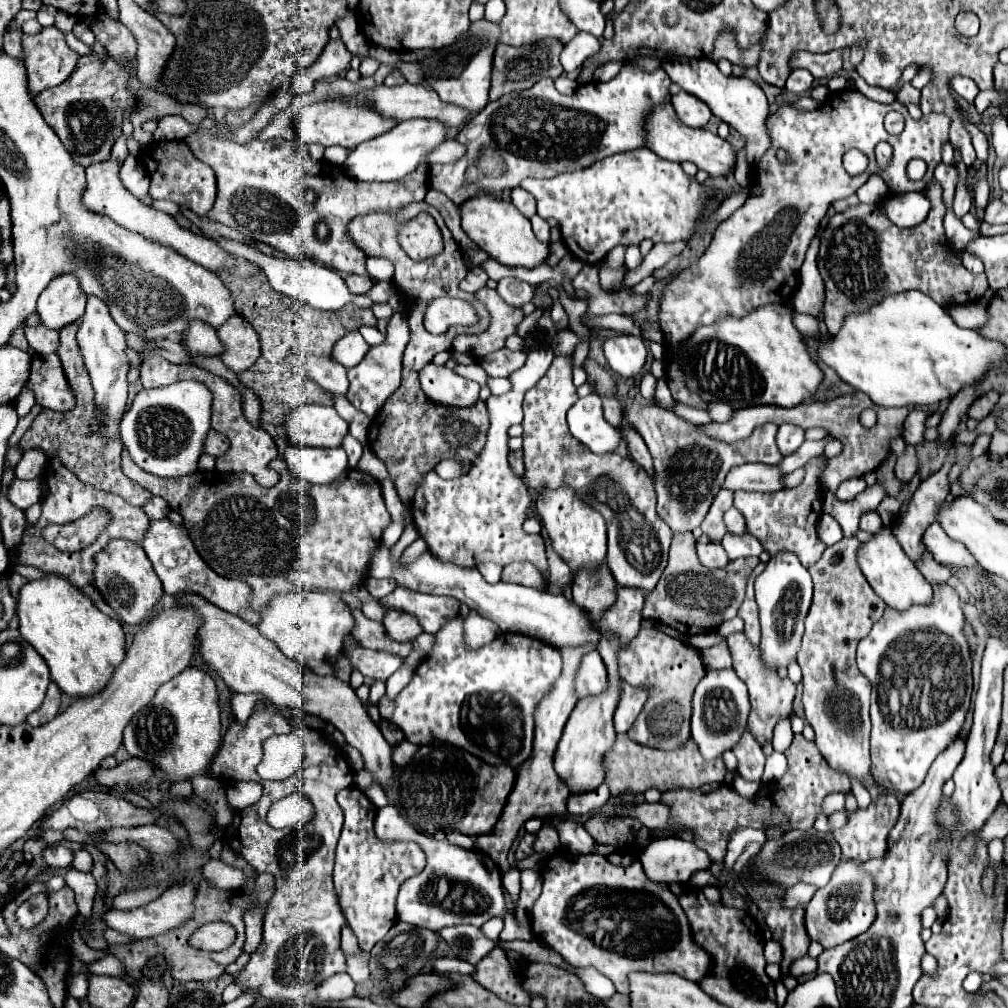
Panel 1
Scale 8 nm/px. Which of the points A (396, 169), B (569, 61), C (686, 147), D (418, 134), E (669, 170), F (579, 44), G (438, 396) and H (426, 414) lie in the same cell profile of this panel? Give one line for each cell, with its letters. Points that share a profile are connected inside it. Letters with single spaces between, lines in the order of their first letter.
A D
B F
C
E
G
H

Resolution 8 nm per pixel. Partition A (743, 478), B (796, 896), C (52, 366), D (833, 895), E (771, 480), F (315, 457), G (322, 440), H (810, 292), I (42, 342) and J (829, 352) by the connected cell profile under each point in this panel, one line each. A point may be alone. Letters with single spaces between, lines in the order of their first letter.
A E
B
C
D
F
G
H
I
J

